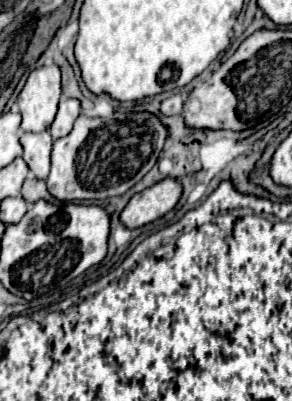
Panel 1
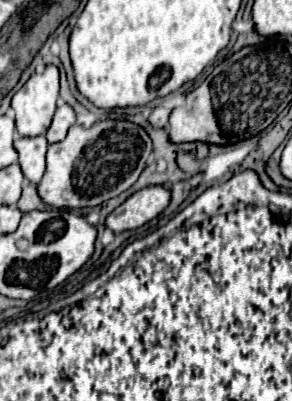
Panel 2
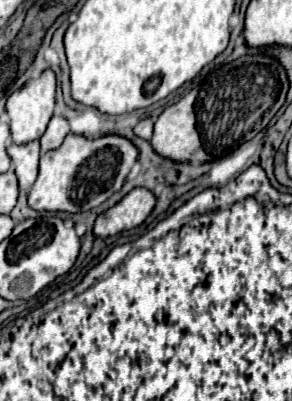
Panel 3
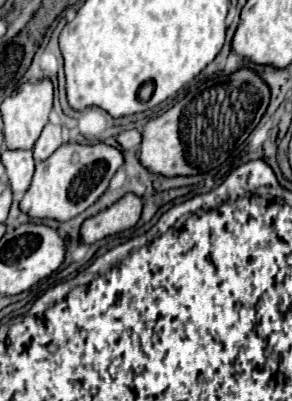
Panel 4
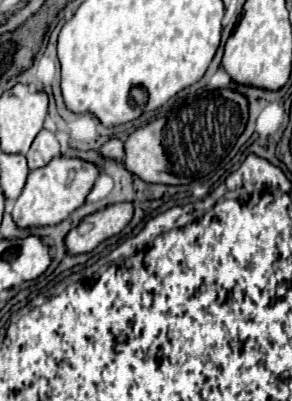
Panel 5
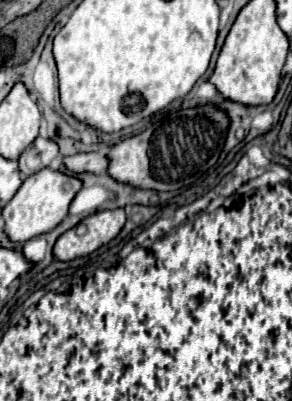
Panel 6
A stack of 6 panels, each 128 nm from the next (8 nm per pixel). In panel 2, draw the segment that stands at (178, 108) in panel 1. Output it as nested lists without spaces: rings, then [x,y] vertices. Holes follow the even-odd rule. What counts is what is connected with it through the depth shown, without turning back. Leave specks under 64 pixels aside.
[[[158,106],[150,114],[150,124],[156,126],[156,128],[164,128],[168,124],[168,116],[170,116],[170,110],[164,108],[164,106]]]

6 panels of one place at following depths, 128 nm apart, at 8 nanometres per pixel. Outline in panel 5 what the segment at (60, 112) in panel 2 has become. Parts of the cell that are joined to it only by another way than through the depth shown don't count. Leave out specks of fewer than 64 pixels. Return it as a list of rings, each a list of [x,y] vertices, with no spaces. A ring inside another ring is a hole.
[[[42,130],[36,140],[32,142],[26,158],[30,168],[42,168],[46,166],[54,156],[60,154],[60,144],[56,140],[56,134],[50,130]]]

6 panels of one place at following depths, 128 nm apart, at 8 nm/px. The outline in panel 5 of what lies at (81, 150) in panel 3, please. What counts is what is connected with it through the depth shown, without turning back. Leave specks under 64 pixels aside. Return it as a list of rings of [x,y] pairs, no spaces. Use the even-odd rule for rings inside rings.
[[[56,156],[52,158],[44,168],[36,168],[28,174],[28,182],[18,196],[12,218],[20,228],[32,228],[32,226],[54,226],[66,220],[76,208],[80,208],[86,202],[86,196],[90,194],[92,186],[96,184],[100,176],[100,166],[82,160],[82,158],[68,158],[68,156]]]

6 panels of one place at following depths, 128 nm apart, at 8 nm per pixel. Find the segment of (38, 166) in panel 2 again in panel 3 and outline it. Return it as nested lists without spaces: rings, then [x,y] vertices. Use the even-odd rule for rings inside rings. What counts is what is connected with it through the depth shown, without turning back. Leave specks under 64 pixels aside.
[[[28,142],[28,144],[10,144],[8,154],[14,164],[14,172],[18,176],[18,184],[22,192],[30,192],[32,184],[38,176],[38,154],[40,154],[40,142]]]

